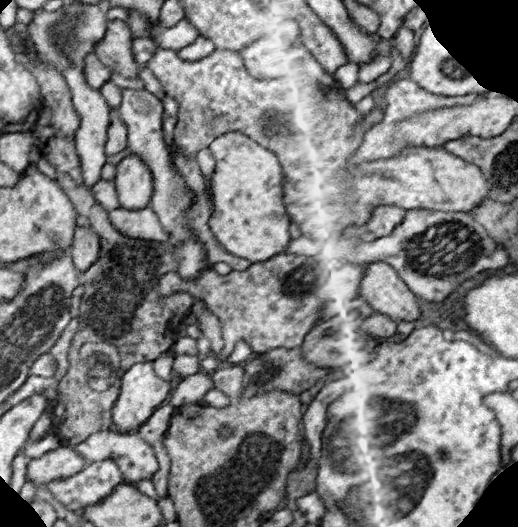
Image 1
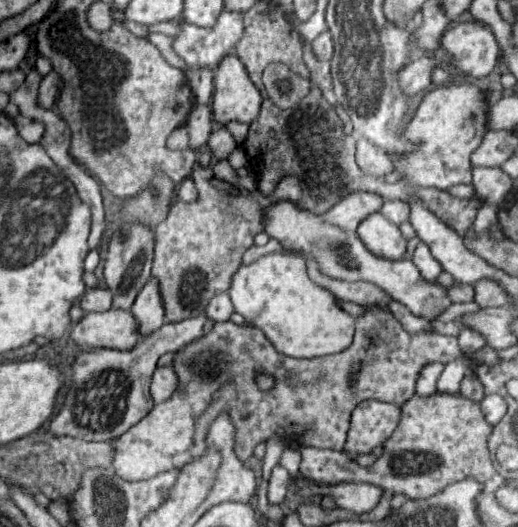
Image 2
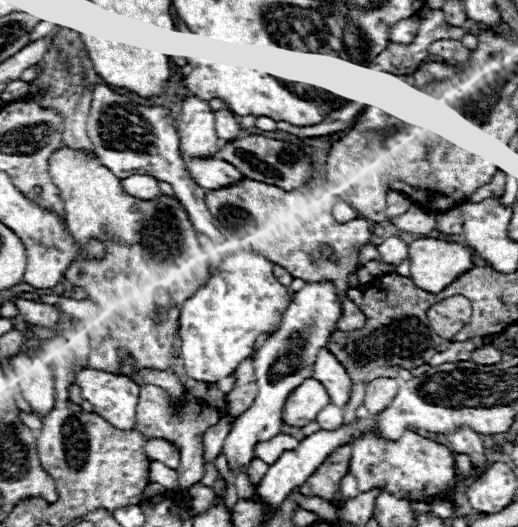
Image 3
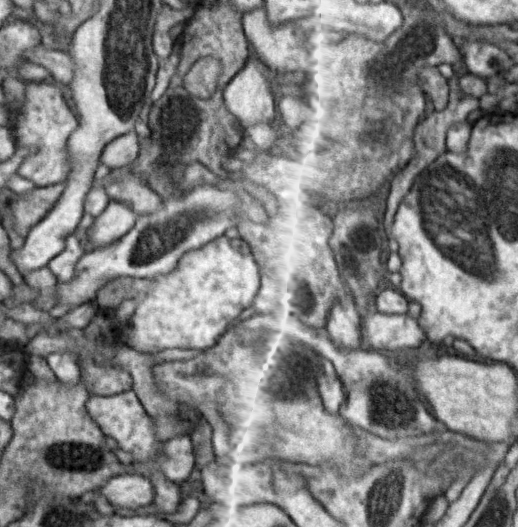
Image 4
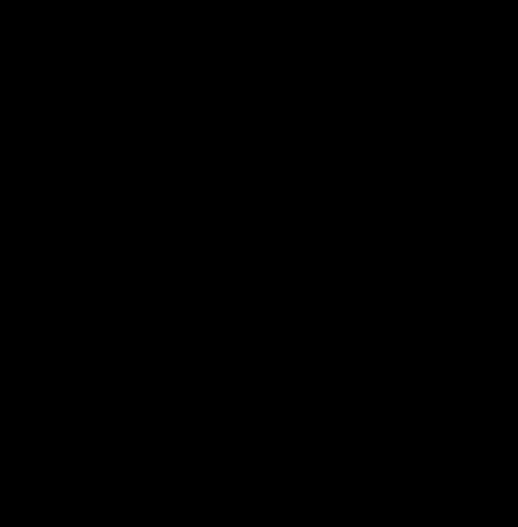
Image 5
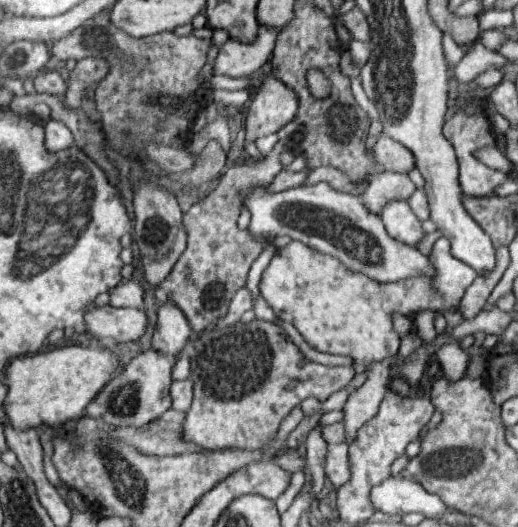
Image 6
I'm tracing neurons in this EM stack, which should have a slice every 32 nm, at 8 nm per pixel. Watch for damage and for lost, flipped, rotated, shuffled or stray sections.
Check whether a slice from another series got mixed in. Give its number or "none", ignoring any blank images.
none

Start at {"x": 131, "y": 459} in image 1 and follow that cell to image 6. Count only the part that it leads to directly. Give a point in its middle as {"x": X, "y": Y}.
{"x": 237, "y": 59}

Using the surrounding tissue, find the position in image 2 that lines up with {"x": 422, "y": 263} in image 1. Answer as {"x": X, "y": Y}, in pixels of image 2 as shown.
{"x": 108, "y": 375}

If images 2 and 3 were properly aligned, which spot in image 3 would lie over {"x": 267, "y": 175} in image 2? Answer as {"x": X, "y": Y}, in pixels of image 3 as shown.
{"x": 360, "y": 293}

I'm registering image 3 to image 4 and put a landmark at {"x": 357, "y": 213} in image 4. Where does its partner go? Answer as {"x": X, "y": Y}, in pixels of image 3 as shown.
{"x": 313, "y": 164}

